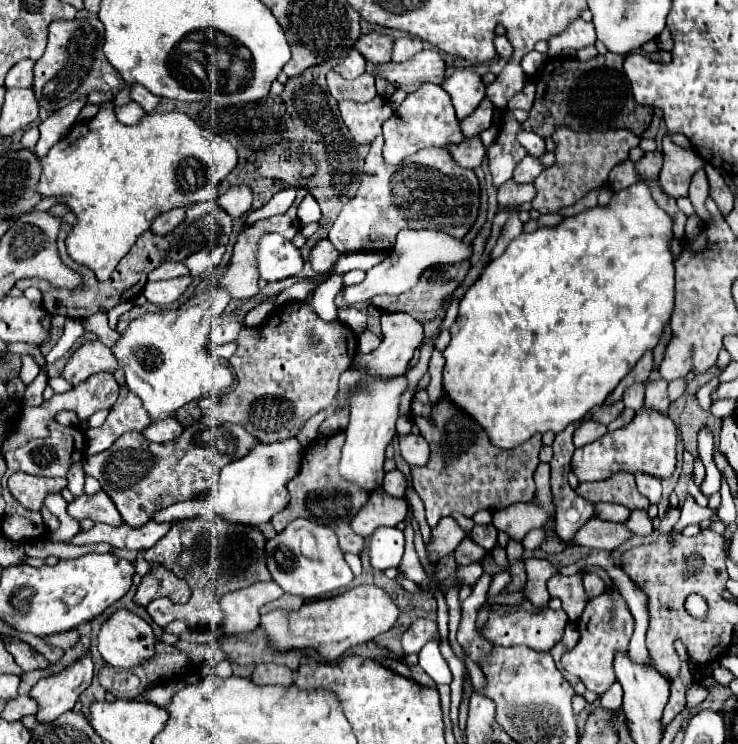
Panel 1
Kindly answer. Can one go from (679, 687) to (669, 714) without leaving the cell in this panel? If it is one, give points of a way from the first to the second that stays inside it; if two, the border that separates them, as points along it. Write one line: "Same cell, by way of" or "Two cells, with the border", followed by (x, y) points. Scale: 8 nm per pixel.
Same cell, by way of (682, 693)

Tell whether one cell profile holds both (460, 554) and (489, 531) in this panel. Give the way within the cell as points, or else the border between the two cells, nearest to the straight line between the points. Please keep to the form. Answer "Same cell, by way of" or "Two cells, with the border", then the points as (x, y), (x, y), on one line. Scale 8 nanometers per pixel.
Two cells, with the border (470, 538), (474, 542), (476, 542), (476, 544), (479, 544), (480, 546), (482, 546), (482, 548), (484, 548), (484, 550), (487, 550), (490, 553)

